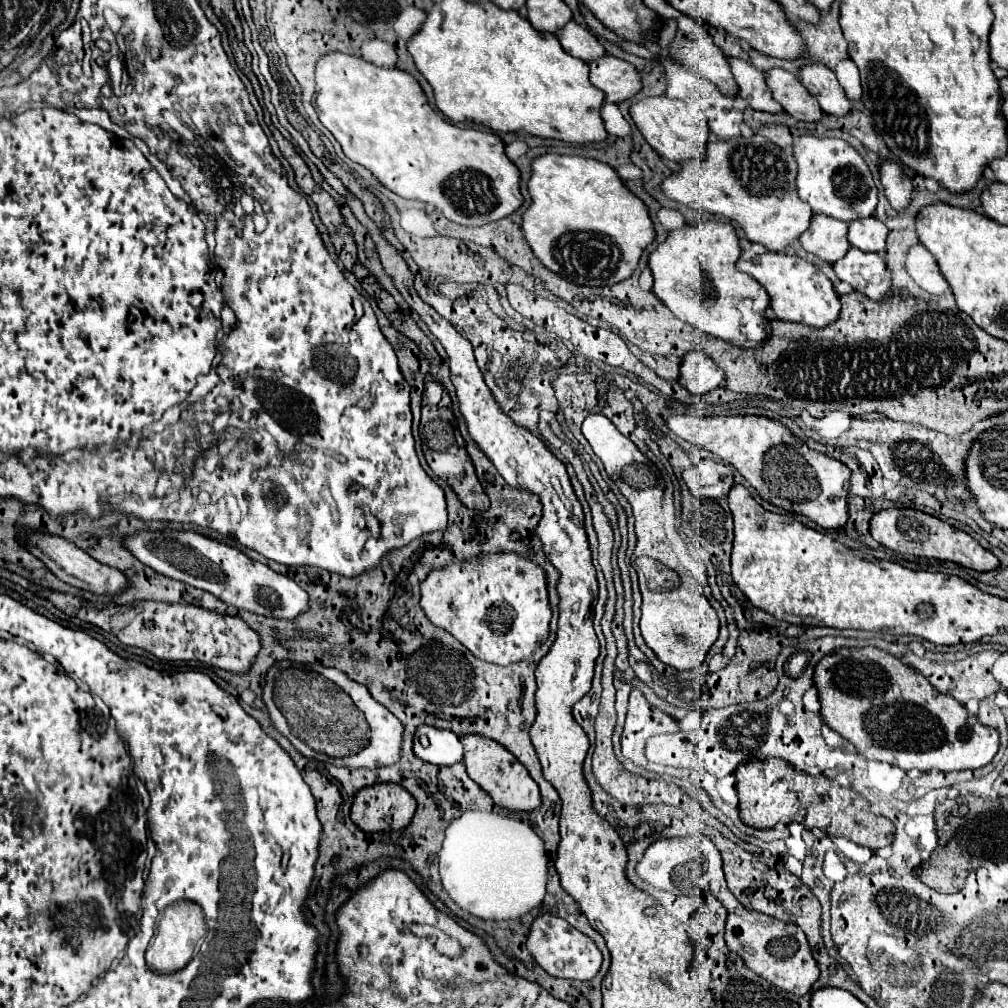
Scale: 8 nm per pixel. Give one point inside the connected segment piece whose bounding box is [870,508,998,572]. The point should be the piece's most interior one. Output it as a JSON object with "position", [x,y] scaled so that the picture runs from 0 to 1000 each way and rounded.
{"position":[899,526]}

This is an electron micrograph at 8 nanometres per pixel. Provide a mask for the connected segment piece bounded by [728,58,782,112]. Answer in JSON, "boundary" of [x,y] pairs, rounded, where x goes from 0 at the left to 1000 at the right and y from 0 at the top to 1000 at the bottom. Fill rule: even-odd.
{"boundary":[[[722,58],[728,79],[734,87],[732,95],[740,101],[740,105],[756,111],[774,111],[776,105],[766,97],[764,87],[758,81],[758,71],[748,67],[736,58]]]}

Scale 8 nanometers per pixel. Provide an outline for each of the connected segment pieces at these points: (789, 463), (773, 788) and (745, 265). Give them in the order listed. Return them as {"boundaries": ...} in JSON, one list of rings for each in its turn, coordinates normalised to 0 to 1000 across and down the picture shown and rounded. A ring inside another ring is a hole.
{"boundaries":[[[[667,413],[661,423],[681,438],[710,450],[716,458],[728,462],[764,500],[782,508],[796,510],[815,524],[833,524],[841,516],[843,466],[813,448],[804,446],[794,435],[770,417],[760,413]]],[[[774,752],[744,754],[734,758],[730,764],[730,786],[734,794],[734,812],[740,819],[746,819],[746,815],[760,815],[756,821],[766,821],[768,817],[782,817],[788,813],[802,823],[812,821],[821,829],[835,829],[863,843],[877,841],[887,833],[889,821],[885,815],[877,810],[865,808],[863,798],[845,782],[835,782],[829,774],[819,770],[808,772],[798,768],[798,774],[794,774],[794,766]],[[837,796],[849,804],[837,804]]],[[[760,250],[754,254],[754,258],[734,256],[730,260],[730,266],[734,270],[744,272],[748,278],[754,280],[754,284],[764,294],[764,306],[768,308],[772,317],[798,319],[806,323],[821,323],[823,319],[831,315],[833,298],[831,298],[831,292],[827,290],[825,280],[815,272],[815,268],[812,268],[808,262],[800,260],[798,256],[780,254],[772,250]]]]}

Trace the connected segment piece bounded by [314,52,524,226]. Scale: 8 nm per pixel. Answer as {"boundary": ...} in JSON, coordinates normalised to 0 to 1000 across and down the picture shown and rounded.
{"boundary":[[[323,54],[319,56],[315,62],[313,62],[313,91],[312,91],[312,105],[313,105],[313,111],[317,115],[317,121],[329,131],[329,135],[337,141],[341,153],[353,161],[353,163],[359,163],[361,167],[365,167],[373,177],[375,181],[379,181],[385,188],[389,188],[391,192],[399,194],[399,196],[409,196],[409,198],[417,198],[417,200],[423,200],[423,202],[429,202],[433,208],[437,208],[444,218],[452,220],[452,222],[458,222],[458,224],[478,224],[478,222],[484,222],[484,220],[492,220],[504,212],[508,212],[516,202],[518,202],[518,192],[516,192],[516,171],[514,167],[502,157],[500,153],[500,141],[488,133],[488,131],[476,131],[472,127],[456,127],[448,121],[442,121],[438,113],[435,113],[425,101],[423,101],[423,95],[417,87],[417,83],[401,69],[395,69],[395,67],[377,67],[373,63],[367,63],[363,62],[361,58],[357,56],[347,56],[347,54]]]}

